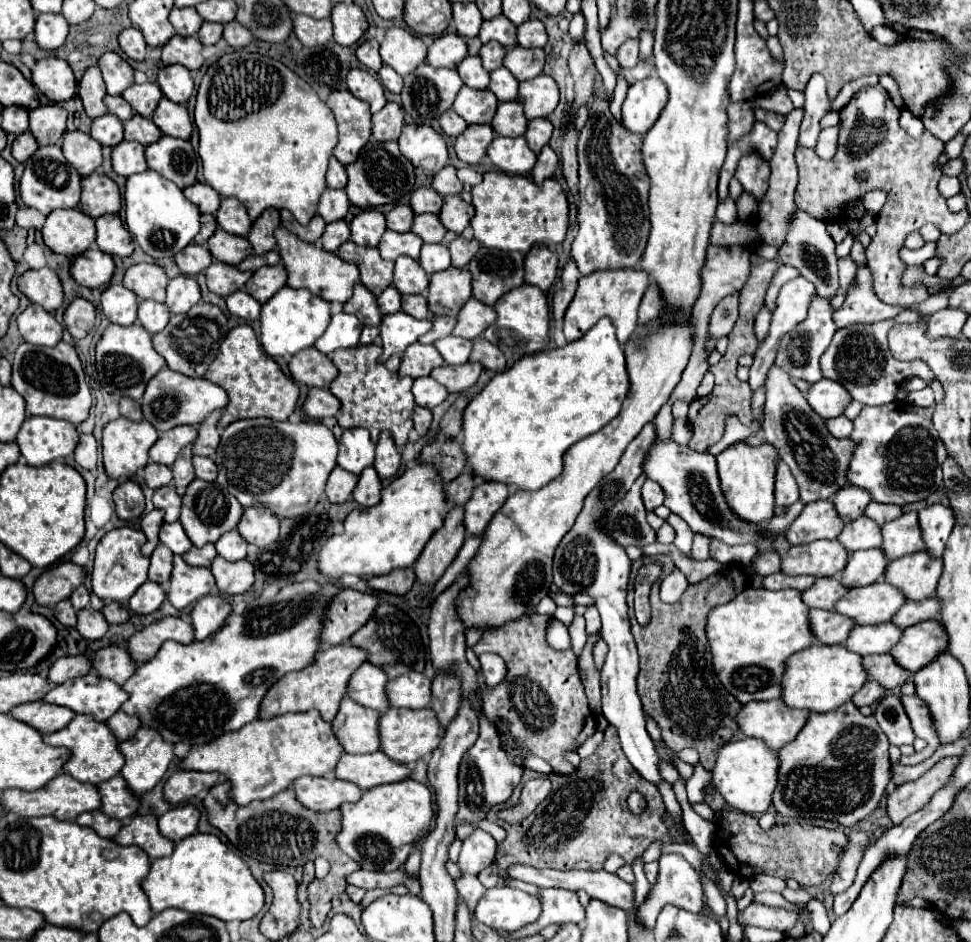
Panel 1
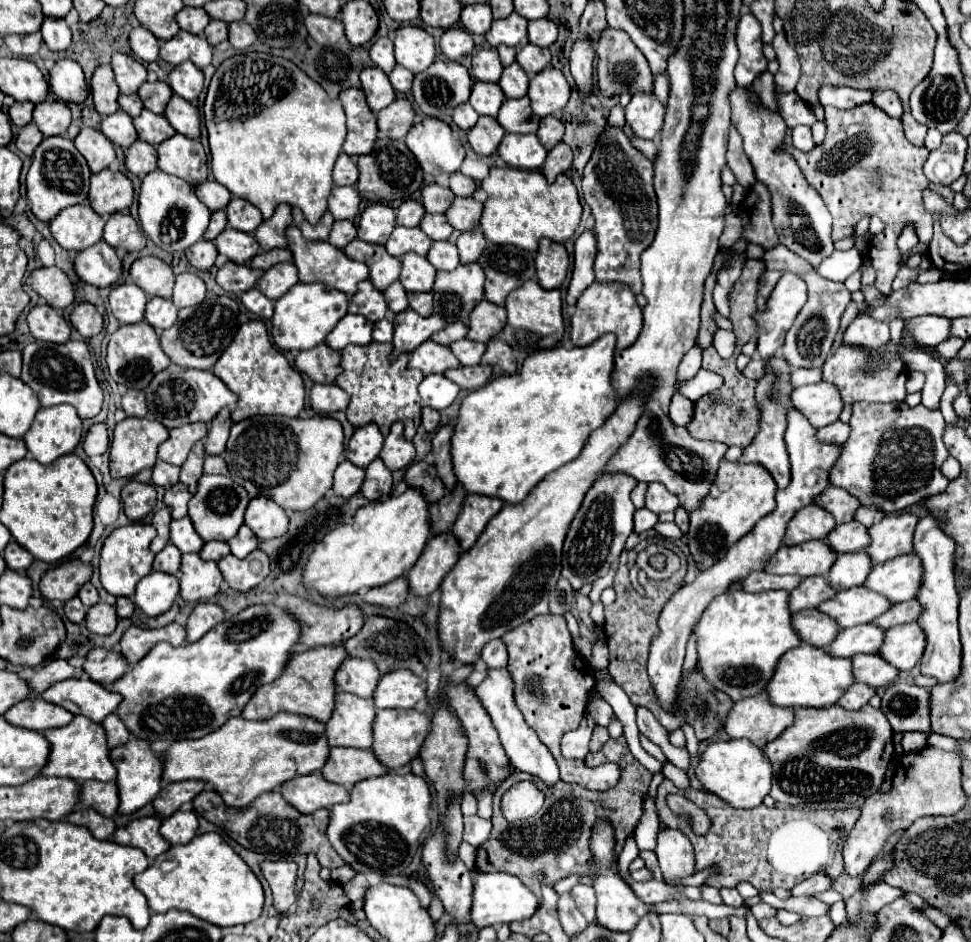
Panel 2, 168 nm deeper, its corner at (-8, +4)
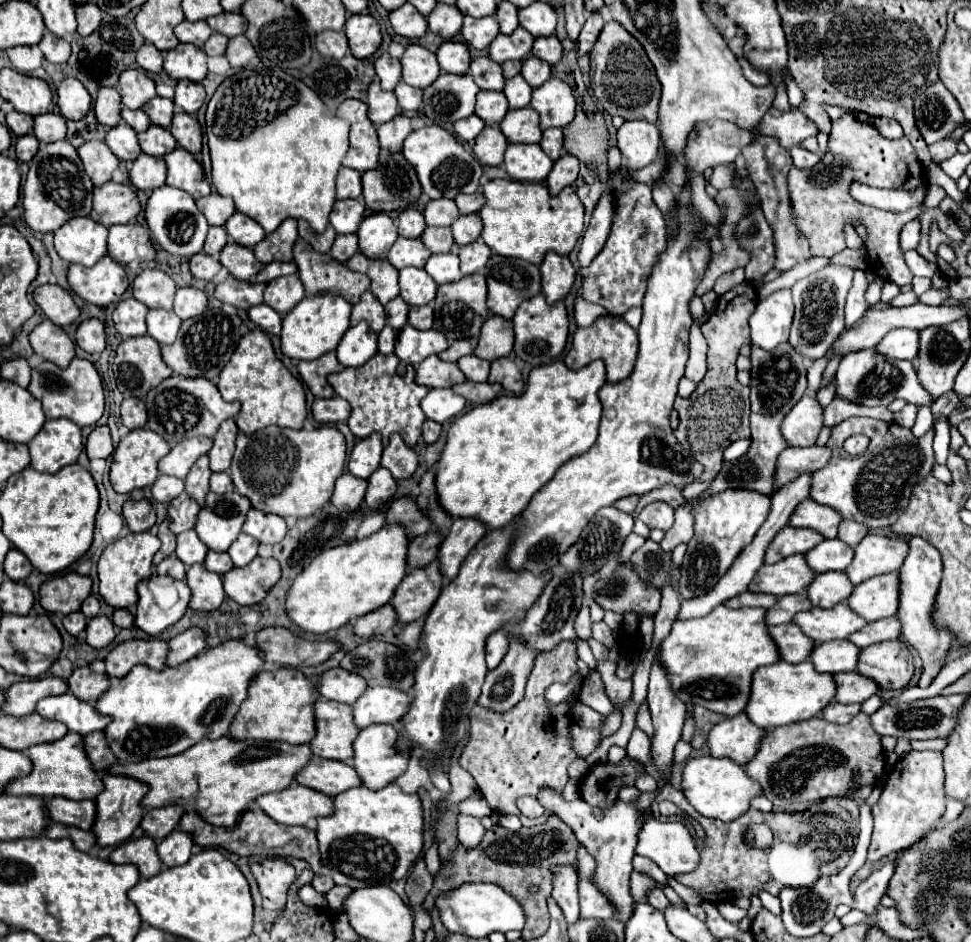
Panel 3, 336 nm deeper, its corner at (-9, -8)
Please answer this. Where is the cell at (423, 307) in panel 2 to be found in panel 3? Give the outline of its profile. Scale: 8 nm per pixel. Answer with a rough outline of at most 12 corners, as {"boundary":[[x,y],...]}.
{"boundary":[[430,305],[410,307],[408,323],[416,329],[432,327]]}

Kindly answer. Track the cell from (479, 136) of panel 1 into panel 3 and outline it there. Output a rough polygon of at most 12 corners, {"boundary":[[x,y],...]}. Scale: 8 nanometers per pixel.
{"boundary":[[488,125],[474,141],[482,165],[500,165],[508,147],[498,127]]}

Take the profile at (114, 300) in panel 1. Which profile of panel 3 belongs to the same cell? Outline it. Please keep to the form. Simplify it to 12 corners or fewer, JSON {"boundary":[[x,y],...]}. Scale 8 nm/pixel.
{"boundary":[[124,299],[112,319],[116,331],[126,337],[146,333],[148,307]]}

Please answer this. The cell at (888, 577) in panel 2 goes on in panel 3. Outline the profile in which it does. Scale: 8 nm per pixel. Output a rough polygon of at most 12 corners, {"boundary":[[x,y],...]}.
{"boundary":[[900,575],[856,585],[848,605],[868,621],[894,617]]}

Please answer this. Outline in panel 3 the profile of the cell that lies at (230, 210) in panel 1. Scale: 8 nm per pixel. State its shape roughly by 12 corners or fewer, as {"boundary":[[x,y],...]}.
{"boundary":[[236,211],[226,221],[228,235],[252,247],[266,235],[244,213]]}

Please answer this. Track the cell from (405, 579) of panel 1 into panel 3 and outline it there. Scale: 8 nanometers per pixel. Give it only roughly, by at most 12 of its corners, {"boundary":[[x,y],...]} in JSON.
{"boundary":[[392,605],[358,617],[354,633],[380,635],[398,621]]}

